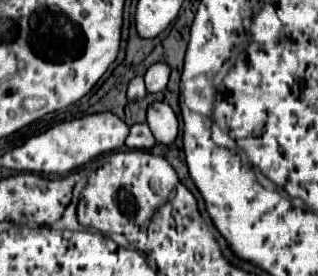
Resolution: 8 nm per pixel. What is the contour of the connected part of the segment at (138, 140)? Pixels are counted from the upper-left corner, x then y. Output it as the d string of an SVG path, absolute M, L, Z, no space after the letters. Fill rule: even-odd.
M133 124L129 128L129 136L125 140L127 148L139 150L139 148L151 148L153 144L155 144L155 138L153 138L153 134L151 134L147 124Z

